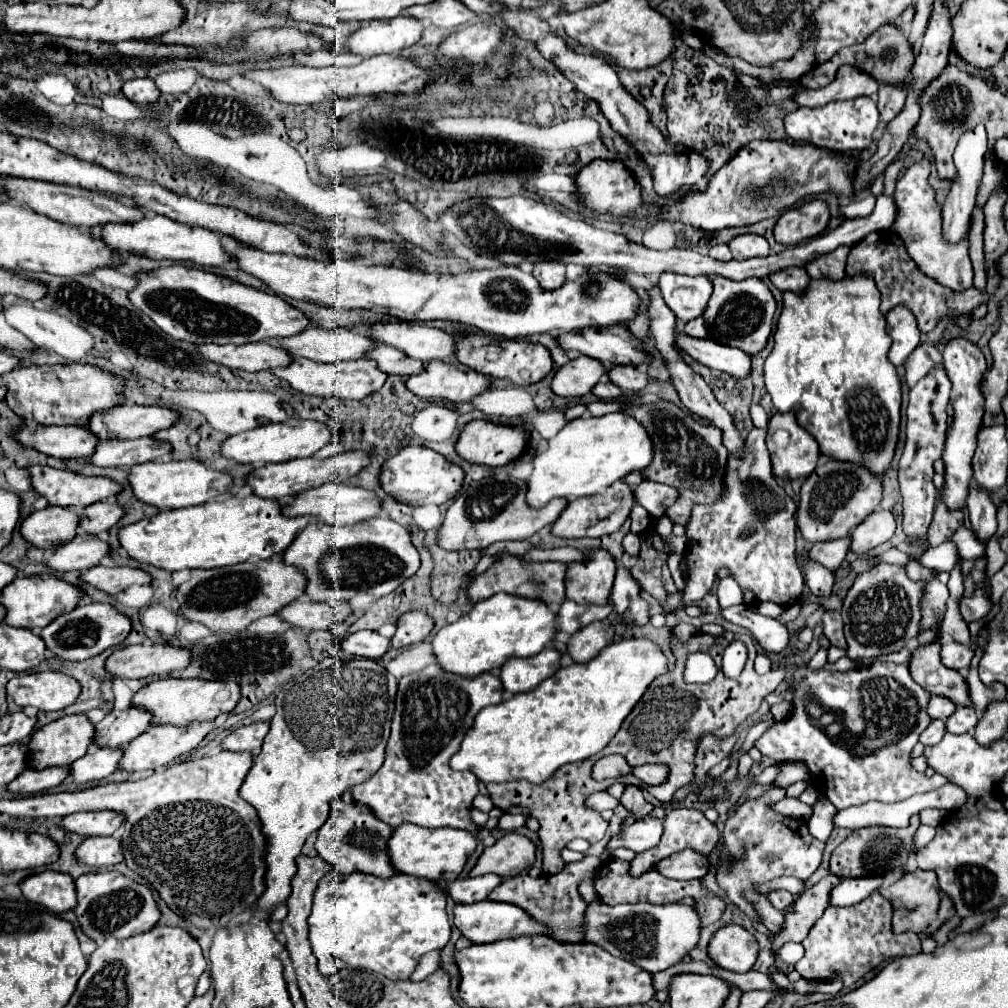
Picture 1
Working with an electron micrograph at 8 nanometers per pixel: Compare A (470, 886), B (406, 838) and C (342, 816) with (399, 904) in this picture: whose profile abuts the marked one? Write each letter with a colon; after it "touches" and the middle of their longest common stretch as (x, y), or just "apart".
A: touches (441, 887)
B: touches (418, 875)
C: touches (363, 871)

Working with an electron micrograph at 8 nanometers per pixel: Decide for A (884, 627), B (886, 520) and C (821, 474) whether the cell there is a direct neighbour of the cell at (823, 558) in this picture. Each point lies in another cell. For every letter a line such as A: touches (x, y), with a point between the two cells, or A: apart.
A: apart
B: touches (847, 545)
C: touches (831, 540)

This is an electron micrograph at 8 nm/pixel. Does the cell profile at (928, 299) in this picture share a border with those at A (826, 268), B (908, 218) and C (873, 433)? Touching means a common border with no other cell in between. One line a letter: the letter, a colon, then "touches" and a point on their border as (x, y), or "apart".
A: touches (845, 261)
B: touches (921, 271)
C: touches (876, 287)

